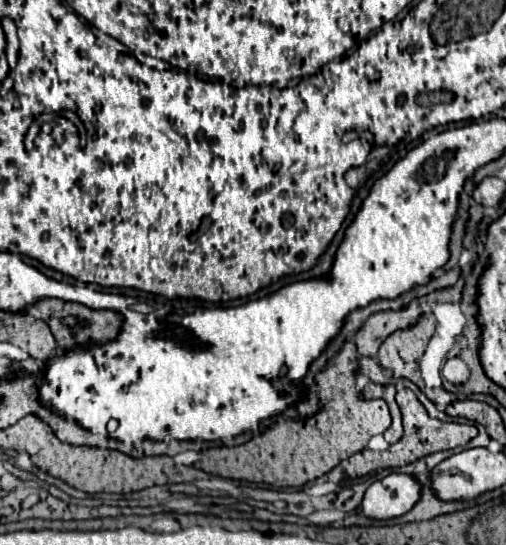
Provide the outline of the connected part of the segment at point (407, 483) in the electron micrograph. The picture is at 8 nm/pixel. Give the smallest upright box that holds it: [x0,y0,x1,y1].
[362,474,420,520]

